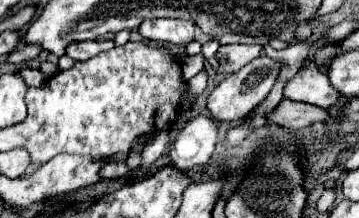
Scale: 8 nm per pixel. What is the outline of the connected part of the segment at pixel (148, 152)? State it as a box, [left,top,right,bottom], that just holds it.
[140,131,170,170]

